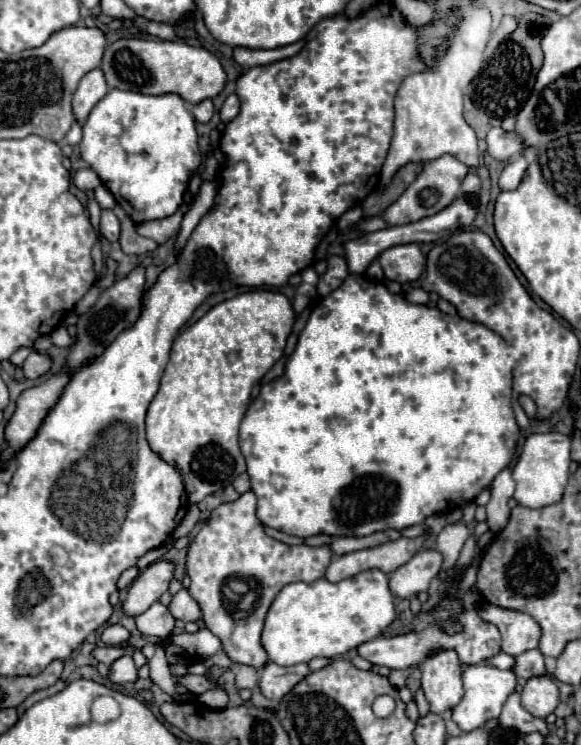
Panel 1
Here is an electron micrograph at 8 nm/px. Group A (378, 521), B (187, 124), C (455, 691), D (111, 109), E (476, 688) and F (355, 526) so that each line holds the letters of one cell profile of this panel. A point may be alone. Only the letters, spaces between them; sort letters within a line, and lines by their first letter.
A F
B D
C
E

